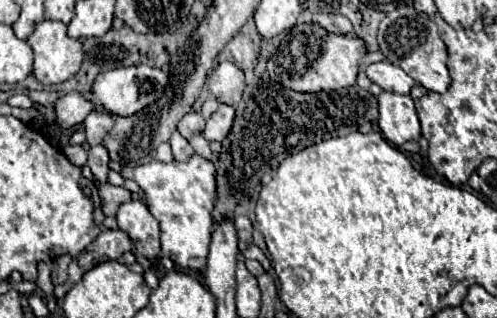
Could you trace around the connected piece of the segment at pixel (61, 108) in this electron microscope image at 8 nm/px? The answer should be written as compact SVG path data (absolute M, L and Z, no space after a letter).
M73 91L63 95L57 105L55 105L55 113L57 113L57 123L61 127L75 127L79 123L85 121L85 117L95 109L95 105L91 105L89 99L85 99L81 93Z

